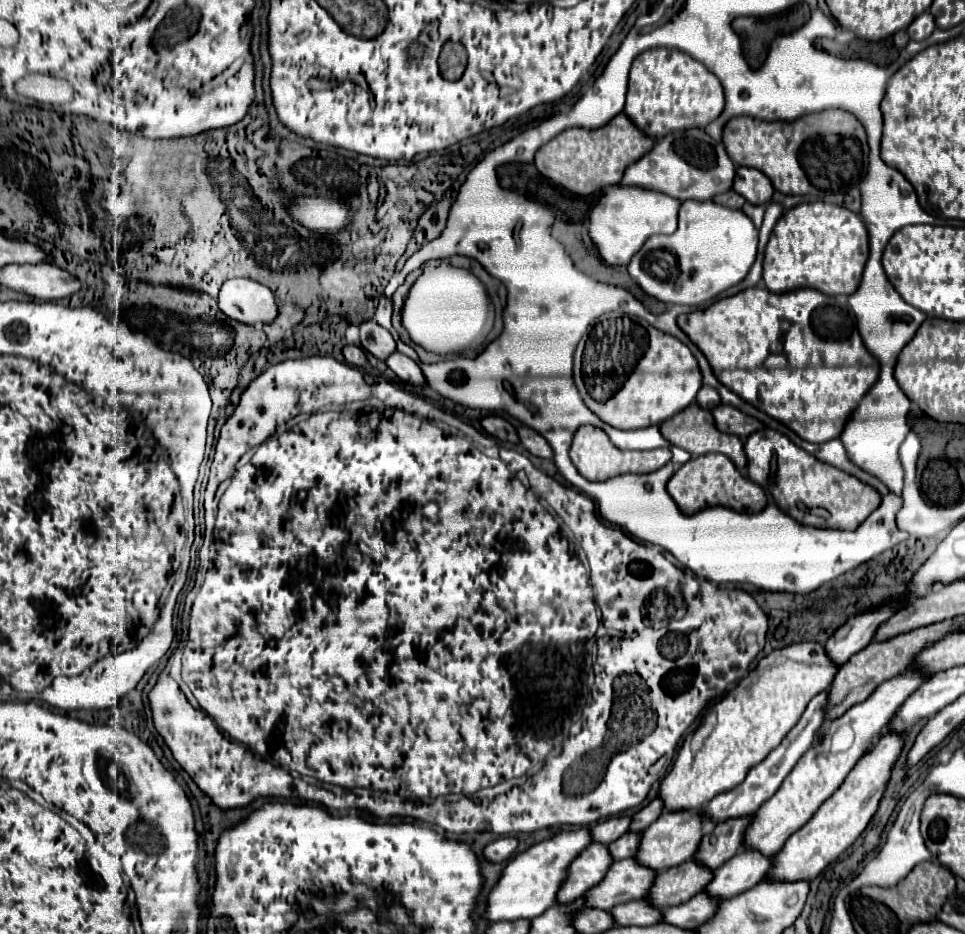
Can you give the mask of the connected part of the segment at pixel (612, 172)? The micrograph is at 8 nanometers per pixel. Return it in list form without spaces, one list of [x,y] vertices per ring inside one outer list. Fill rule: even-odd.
[[[618,114],[602,128],[586,130],[586,128],[570,128],[558,134],[554,140],[544,144],[536,152],[536,168],[538,172],[552,180],[554,184],[566,188],[576,196],[590,196],[600,192],[602,188],[620,184],[624,170],[640,160],[648,150],[652,150],[654,140],[640,132],[626,114]]]

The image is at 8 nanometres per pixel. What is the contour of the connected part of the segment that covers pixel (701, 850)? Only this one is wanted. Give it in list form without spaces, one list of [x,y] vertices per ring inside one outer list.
[[[736,818],[718,824],[712,832],[708,830],[700,840],[694,860],[710,870],[720,868],[728,858],[738,854],[738,850],[742,848],[742,836],[748,824],[750,818]]]

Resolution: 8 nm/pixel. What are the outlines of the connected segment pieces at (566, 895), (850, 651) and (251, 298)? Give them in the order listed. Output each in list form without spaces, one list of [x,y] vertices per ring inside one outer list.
[[[588,844],[586,850],[572,860],[572,866],[568,866],[568,882],[560,886],[560,898],[556,898],[556,902],[570,904],[578,900],[584,890],[590,890],[604,878],[610,864],[612,858],[606,846]]]
[[[884,606],[880,610],[852,616],[846,624],[842,624],[828,638],[828,642],[824,646],[828,658],[832,658],[832,662],[836,662],[838,668],[842,664],[846,664],[850,660],[850,656],[854,656],[856,652],[860,652],[862,648],[866,648],[872,642],[876,626],[880,626],[880,622],[888,620],[896,610],[898,610],[898,606]]]
[[[248,278],[226,280],[218,292],[218,308],[244,324],[266,324],[278,316],[272,290]]]

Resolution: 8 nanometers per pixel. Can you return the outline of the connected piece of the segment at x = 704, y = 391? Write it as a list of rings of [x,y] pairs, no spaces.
[[[702,386],[702,388],[698,390],[698,394],[696,394],[696,402],[698,402],[698,406],[702,406],[702,408],[706,408],[706,410],[712,410],[714,406],[720,404],[720,396],[718,396],[718,392],[716,392],[714,388]]]

